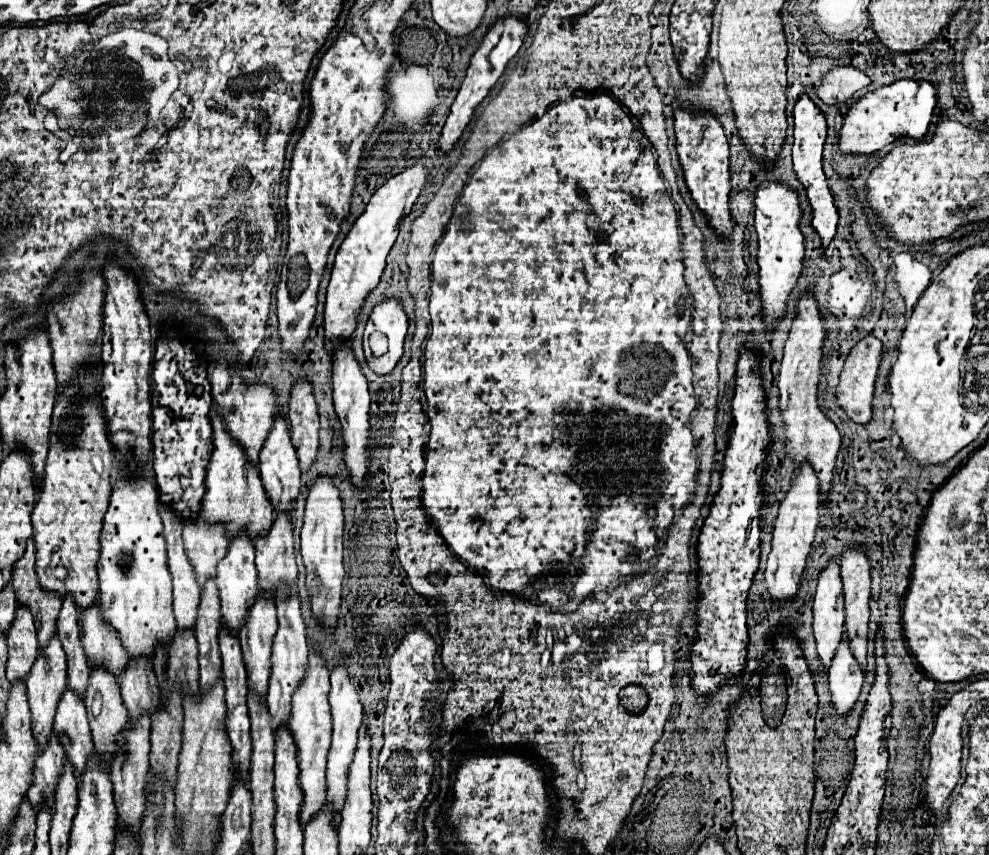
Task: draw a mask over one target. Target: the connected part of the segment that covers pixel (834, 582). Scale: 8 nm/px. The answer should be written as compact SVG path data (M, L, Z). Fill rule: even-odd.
M831 558L817 578L817 592L813 598L813 630L817 642L817 654L825 668L841 642L845 628L843 610L843 586L839 574L839 560Z

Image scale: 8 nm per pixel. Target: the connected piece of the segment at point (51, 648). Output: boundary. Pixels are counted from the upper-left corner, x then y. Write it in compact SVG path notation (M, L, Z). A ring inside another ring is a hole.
M57 634L51 636L51 640L45 648L37 650L37 660L35 660L25 684L27 684L29 706L31 706L33 734L35 734L39 744L45 744L49 740L49 734L51 734L51 728L53 728L55 702L59 702L59 690L63 690L63 686L67 686L67 656L63 652L63 646L61 646Z

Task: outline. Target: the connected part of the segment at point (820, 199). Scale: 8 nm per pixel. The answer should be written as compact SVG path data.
M801 92L795 104L795 142L793 142L793 168L797 172L797 178L803 182L807 188L809 202L813 206L813 226L821 234L823 248L829 246L831 238L835 236L837 230L837 220L839 212L835 208L835 198L833 192L827 184L825 172L823 172L823 144L827 138L827 118L825 114L815 106L815 102L807 96L807 92Z

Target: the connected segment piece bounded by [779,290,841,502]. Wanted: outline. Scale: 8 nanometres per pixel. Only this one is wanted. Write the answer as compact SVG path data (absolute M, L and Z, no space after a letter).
M809 290L797 300L797 316L793 318L793 326L785 342L785 358L781 362L779 372L779 392L783 420L787 428L787 452L791 454L795 464L801 464L803 460L811 462L821 482L821 502L831 486L835 456L841 448L841 434L837 426L825 416L825 412L817 404L825 338L827 338L825 318L821 316L815 294Z

